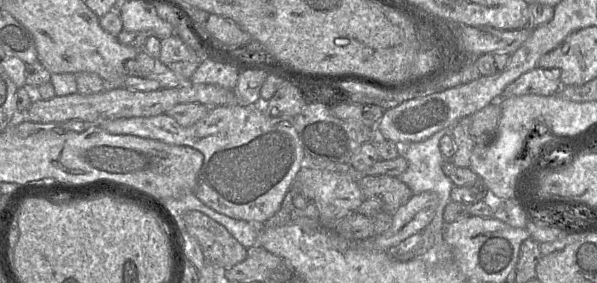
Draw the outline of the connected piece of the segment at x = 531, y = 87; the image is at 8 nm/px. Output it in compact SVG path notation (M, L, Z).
M536 67L524 73L509 84L502 93L502 97L516 97L523 95L551 96L561 87L560 70L544 70Z

